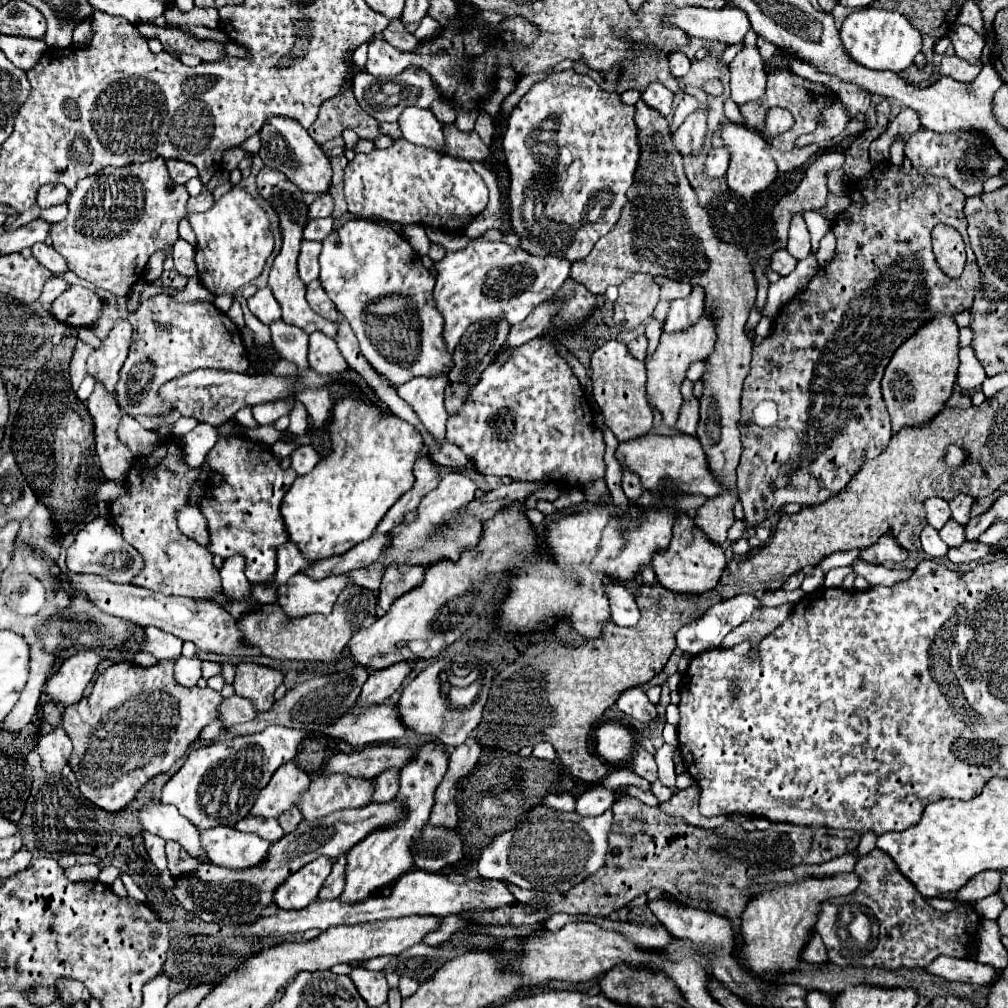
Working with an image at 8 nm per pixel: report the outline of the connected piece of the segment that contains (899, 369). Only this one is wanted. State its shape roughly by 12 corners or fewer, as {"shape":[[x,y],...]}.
{"shape":[[938,314],[882,378],[892,430],[924,426],[960,366],[960,328]]}

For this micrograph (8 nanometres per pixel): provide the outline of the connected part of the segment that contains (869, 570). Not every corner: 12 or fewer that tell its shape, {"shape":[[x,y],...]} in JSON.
{"shape":[[856,558],[852,566],[856,576],[868,584],[892,586],[906,580],[910,570],[888,570]]}

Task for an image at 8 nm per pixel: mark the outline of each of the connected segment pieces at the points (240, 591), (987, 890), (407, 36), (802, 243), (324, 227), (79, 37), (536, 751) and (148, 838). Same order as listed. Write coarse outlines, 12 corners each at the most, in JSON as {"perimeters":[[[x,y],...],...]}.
{"perimeters":[[[226,558],[220,576],[228,598],[240,600],[248,594],[246,562]],[[1000,872],[970,878],[958,890],[956,902],[976,902],[994,894]],[[392,20],[382,34],[400,50],[418,44],[400,20]],[[802,212],[790,222],[786,250],[796,260],[810,254]],[[334,218],[310,220],[306,240],[324,240],[334,228]],[[90,20],[74,30],[74,44],[86,46],[92,38]],[[546,741],[539,742],[533,747],[536,758],[557,760],[556,751]],[[142,832],[146,852],[158,870],[166,870],[166,840]]]}

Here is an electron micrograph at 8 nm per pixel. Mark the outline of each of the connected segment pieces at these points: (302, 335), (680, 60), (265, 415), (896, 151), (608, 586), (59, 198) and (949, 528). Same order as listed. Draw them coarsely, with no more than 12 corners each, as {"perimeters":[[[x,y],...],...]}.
{"perimeters":[[[282,320],[270,324],[276,352],[306,366],[308,334]],[[684,52],[668,56],[672,74],[682,78],[690,70],[690,60]],[[266,402],[252,408],[256,420],[278,420],[290,414],[290,402]],[[896,138],[890,148],[892,168],[903,165],[904,140]],[[604,578],[612,622],[634,626],[640,618],[634,596]],[[46,184],[38,190],[36,204],[50,208],[64,204],[70,192],[62,184]],[[946,522],[940,530],[940,538],[948,546],[960,546],[964,528],[954,522]]]}

